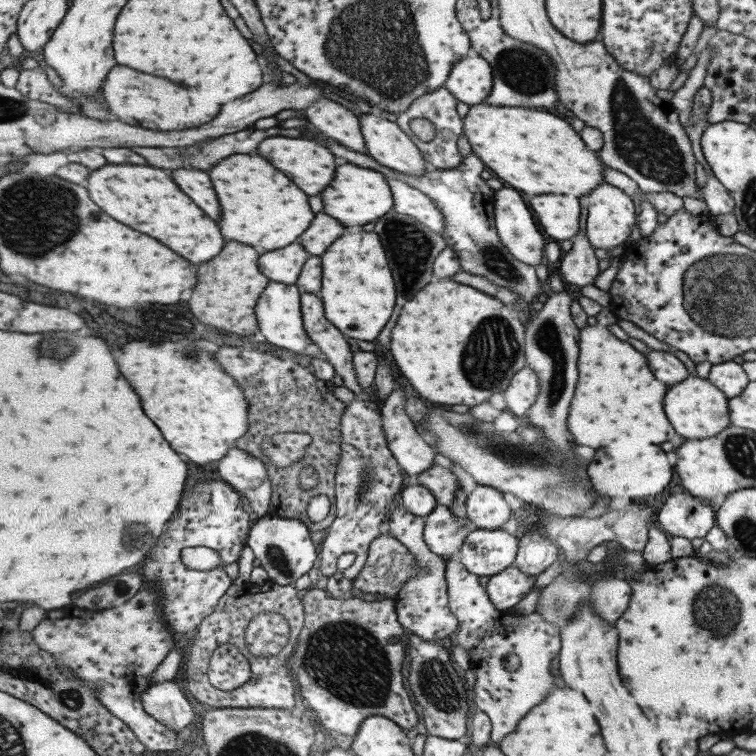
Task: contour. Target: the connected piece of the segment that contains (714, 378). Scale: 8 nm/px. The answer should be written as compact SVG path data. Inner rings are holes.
M732 360L712 364L708 372L708 379L729 399L737 396L749 382L741 365Z

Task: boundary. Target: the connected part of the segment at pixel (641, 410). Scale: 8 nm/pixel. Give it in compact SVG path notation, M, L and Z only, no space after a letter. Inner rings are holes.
M601 324L587 325L580 329L580 350L581 382L577 386L577 398L573 400L573 410L569 418L569 428L579 444L605 450L617 462L627 462L647 446L653 444L660 448L660 444L675 438L676 430L667 420L663 406L667 384L655 378L655 374L647 364L647 358L639 350L635 350L629 342L617 338L607 326Z

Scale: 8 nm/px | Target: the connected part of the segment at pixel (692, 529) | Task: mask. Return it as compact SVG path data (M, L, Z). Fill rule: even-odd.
M673 494L666 500L658 513L661 528L672 537L706 539L715 524L713 510L705 506L704 497L687 494Z

